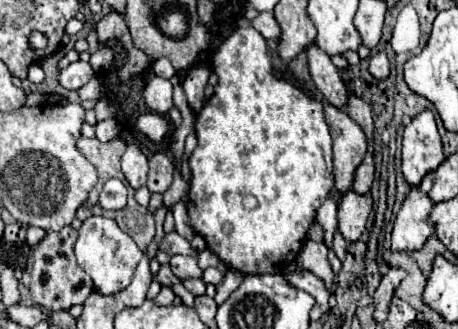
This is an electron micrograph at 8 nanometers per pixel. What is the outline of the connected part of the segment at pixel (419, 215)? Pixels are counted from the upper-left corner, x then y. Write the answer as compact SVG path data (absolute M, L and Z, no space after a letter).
M418 186L410 190L396 214L392 228L392 252L416 252L424 246L424 242L434 234L434 226L428 224L432 206L430 196Z

